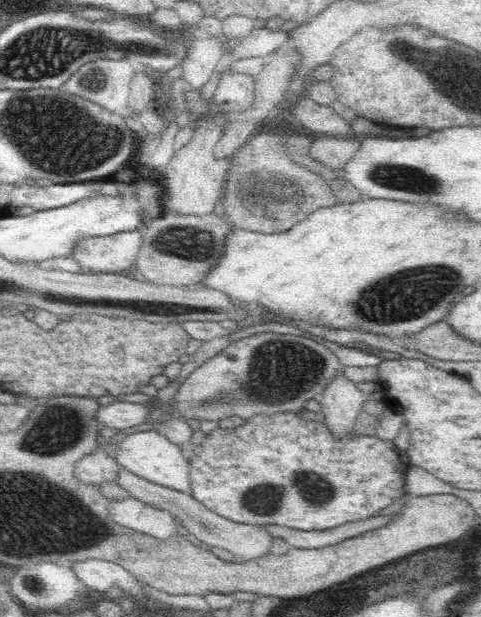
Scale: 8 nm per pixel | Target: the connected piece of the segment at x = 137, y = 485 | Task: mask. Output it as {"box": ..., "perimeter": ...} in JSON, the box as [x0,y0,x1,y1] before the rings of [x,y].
{"box":[114,468,273,561],"perimeter":[[[121,468],[118,471],[118,476],[114,479],[121,487],[124,487],[131,497],[153,505],[153,507],[159,507],[159,509],[165,509],[169,511],[171,515],[175,515],[176,519],[179,519],[180,525],[187,531],[187,536],[195,538],[200,543],[210,545],[210,547],[221,547],[227,551],[233,552],[240,561],[247,561],[253,559],[264,559],[270,553],[271,543],[273,537],[267,533],[265,528],[261,526],[254,526],[244,523],[237,523],[227,518],[221,517],[219,514],[210,511],[207,507],[204,507],[202,503],[199,503],[190,493],[183,493],[164,485],[157,485],[127,471],[125,468]]]}

